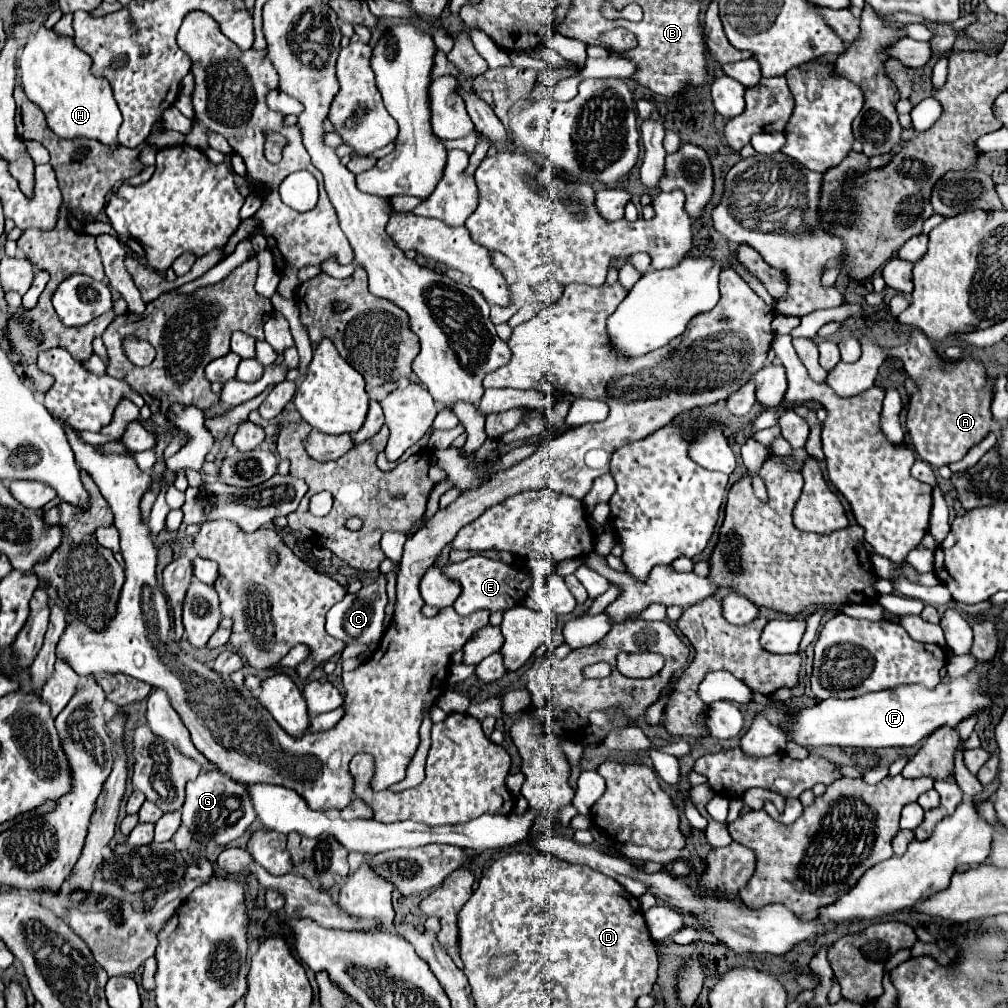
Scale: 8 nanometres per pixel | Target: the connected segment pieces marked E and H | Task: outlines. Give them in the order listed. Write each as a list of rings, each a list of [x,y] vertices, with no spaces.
[[[474,555],[474,557],[468,557],[462,563],[446,565],[444,571],[446,571],[448,577],[452,577],[454,581],[458,581],[462,585],[462,595],[454,601],[454,609],[460,615],[470,615],[470,613],[474,613],[478,609],[486,609],[490,613],[494,613],[494,611],[504,613],[510,607],[514,607],[516,603],[520,605],[524,601],[524,597],[526,597],[526,591],[532,585],[530,573],[526,573],[522,569],[516,569],[516,567],[504,563],[504,561],[488,559],[484,555]]]
[[[40,25],[22,49],[20,71],[28,99],[44,111],[48,127],[58,137],[88,137],[106,145],[118,145],[116,135],[122,123],[122,113],[114,99],[110,81],[92,75],[92,59],[74,45],[72,37],[58,35],[54,29]]]

